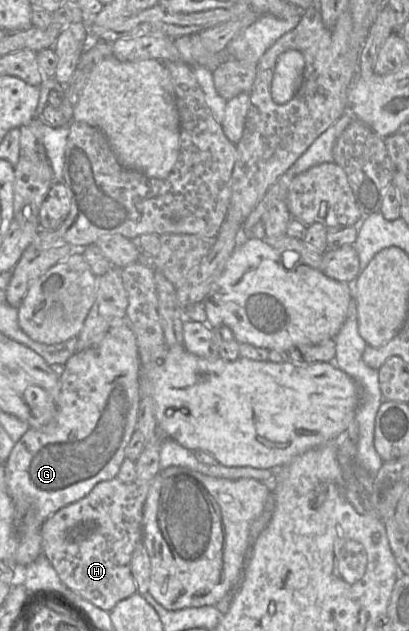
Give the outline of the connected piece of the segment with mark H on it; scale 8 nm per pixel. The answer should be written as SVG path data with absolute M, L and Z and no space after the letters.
M116 477L101 481L85 497L53 513L41 526L43 553L61 581L102 610L110 612L119 601L137 592L130 564L137 544L142 542L143 507L150 484L139 479L123 483Z

